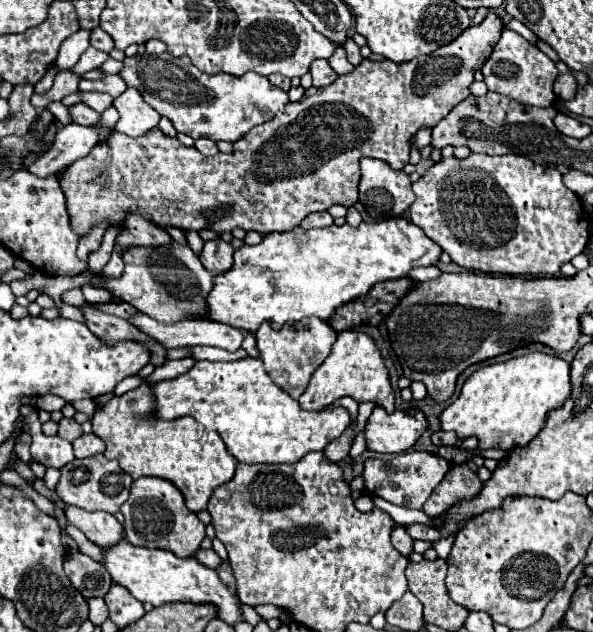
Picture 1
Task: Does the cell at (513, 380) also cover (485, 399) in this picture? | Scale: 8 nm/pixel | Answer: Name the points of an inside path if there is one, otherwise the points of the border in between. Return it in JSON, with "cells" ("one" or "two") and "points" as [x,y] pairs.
{"cells":"one","points":[[498,387]]}

